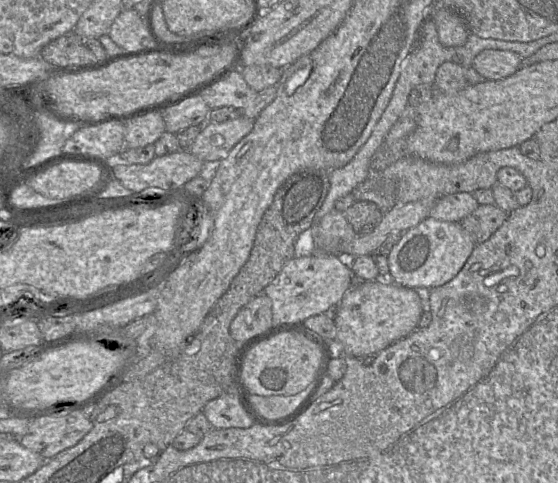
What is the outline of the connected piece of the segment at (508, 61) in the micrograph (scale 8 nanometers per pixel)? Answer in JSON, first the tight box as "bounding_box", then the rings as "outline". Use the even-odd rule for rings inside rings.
{"bounding_box":[472,49,522,80],"outline":[[[486,49],[475,56],[472,67],[485,80],[501,80],[513,75],[522,64],[514,52]]]}

